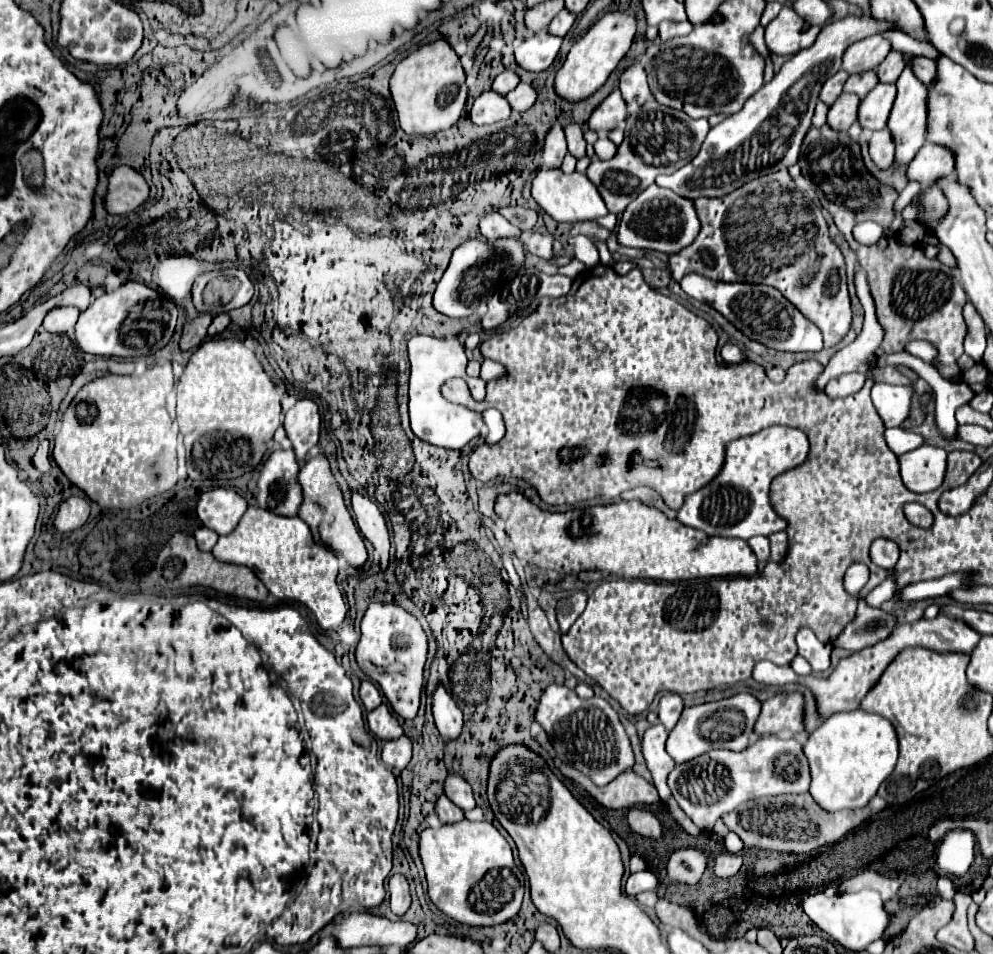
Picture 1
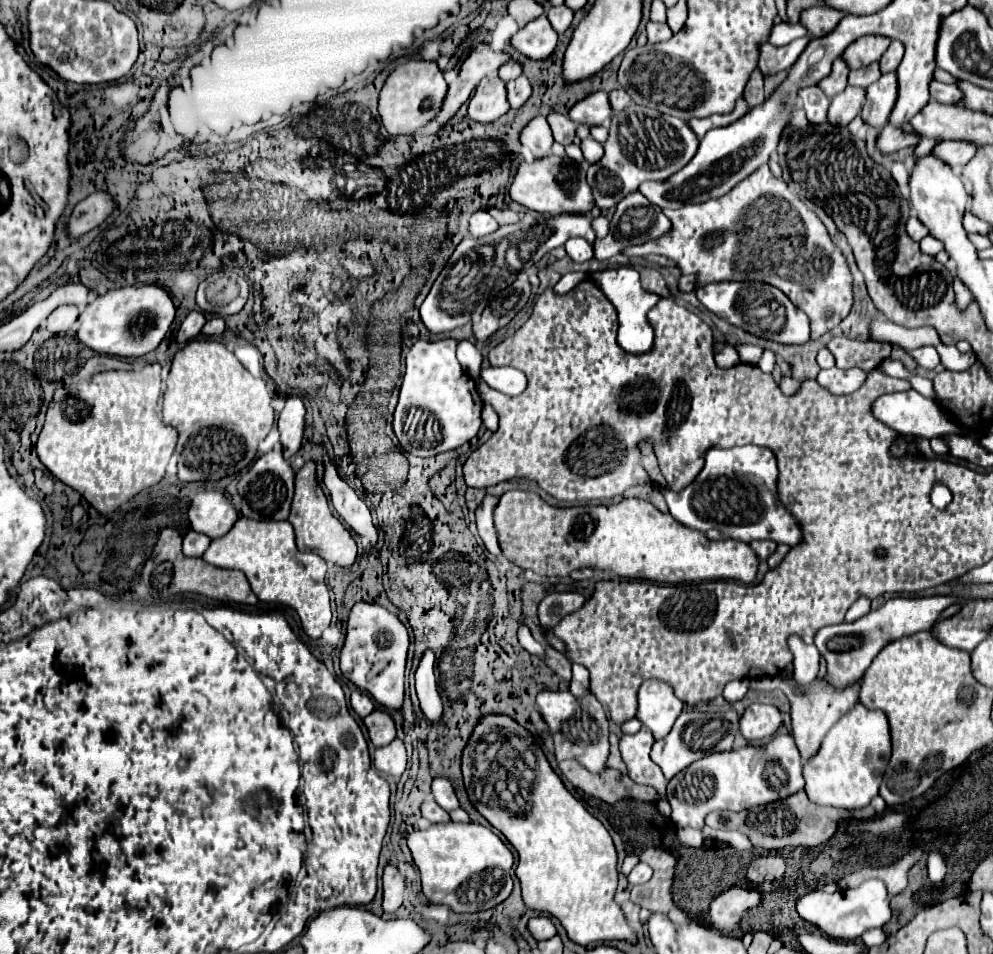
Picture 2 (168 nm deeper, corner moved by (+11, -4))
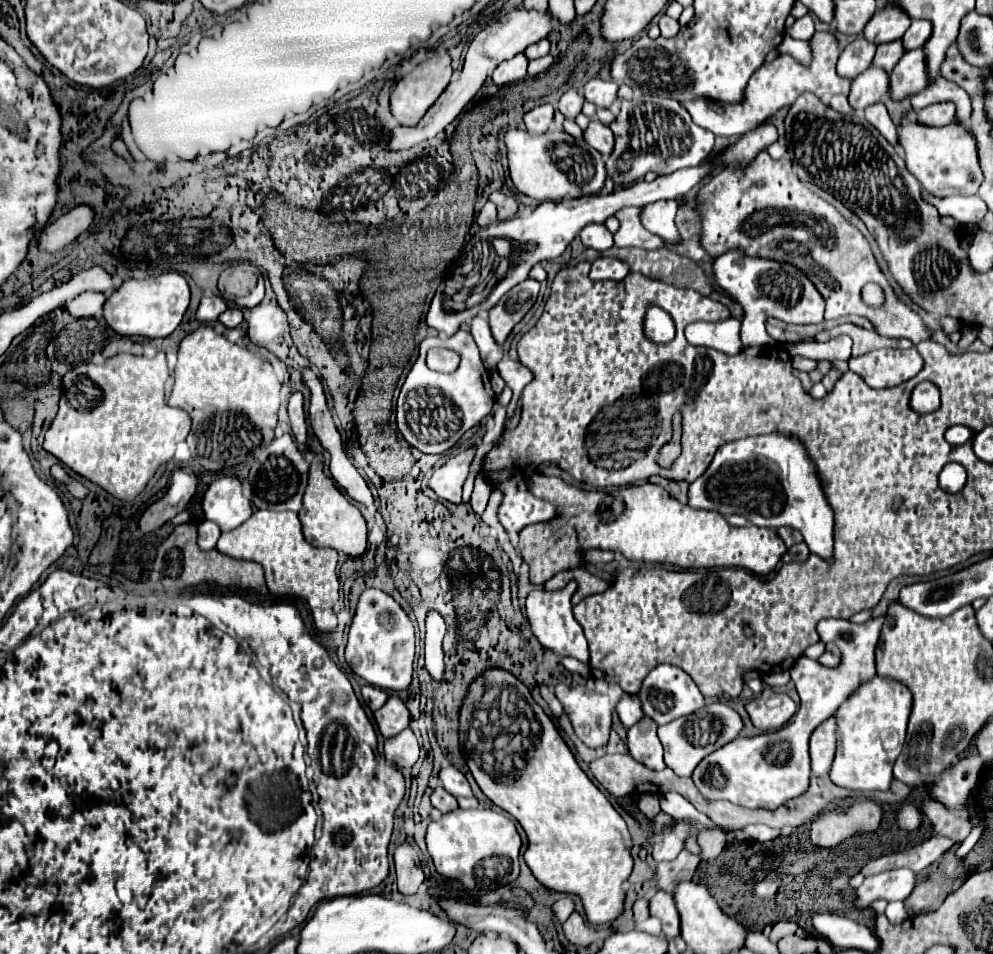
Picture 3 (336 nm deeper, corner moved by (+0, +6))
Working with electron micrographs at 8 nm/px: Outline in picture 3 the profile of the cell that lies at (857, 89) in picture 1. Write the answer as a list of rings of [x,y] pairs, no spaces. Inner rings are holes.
[[[901,39],[893,41],[893,43],[885,43],[877,47],[877,53],[873,57],[873,67],[879,67],[887,73],[893,71],[893,67],[897,65],[897,61],[903,57],[903,45]]]

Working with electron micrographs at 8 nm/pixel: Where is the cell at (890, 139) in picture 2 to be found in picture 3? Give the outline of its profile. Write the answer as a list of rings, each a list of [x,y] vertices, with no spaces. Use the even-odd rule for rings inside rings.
[[[935,103],[935,105],[929,105],[921,111],[917,111],[917,121],[921,125],[943,127],[943,125],[949,125],[953,119],[955,119],[953,103]]]

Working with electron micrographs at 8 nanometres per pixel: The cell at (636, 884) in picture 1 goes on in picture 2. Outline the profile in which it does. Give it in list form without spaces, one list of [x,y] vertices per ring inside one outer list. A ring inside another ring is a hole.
[[[640,861],[640,863],[632,869],[632,873],[628,875],[628,881],[630,881],[632,885],[640,885],[640,883],[646,883],[650,877],[652,877],[652,867]]]

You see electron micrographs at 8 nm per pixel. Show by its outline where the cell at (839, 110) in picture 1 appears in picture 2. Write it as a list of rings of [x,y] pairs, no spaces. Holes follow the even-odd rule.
[[[846,87],[840,95],[832,99],[830,111],[828,111],[828,121],[838,127],[846,127],[860,111],[866,99],[866,89],[864,87]]]

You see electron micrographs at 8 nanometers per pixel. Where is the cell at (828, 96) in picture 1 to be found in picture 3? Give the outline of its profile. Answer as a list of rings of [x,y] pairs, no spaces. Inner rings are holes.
[[[857,37],[853,43],[849,43],[843,49],[837,61],[837,73],[841,77],[855,79],[859,73],[863,73],[871,65],[873,55],[875,55],[875,45],[865,41],[863,37]]]

